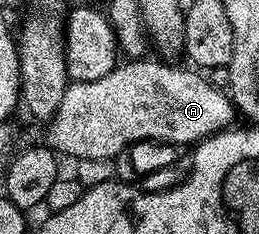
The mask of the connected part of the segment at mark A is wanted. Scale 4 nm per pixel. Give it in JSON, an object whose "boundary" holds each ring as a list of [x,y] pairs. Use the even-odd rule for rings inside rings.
{"boundary":[[[126,60],[114,67],[108,76],[91,82],[70,82],[64,92],[64,100],[48,123],[50,129],[49,145],[59,155],[67,154],[71,160],[79,158],[117,159],[117,154],[125,151],[133,142],[152,140],[153,142],[197,143],[229,127],[236,118],[236,107],[219,87],[210,85],[197,69],[181,70],[166,60],[146,62],[147,60]]]}

